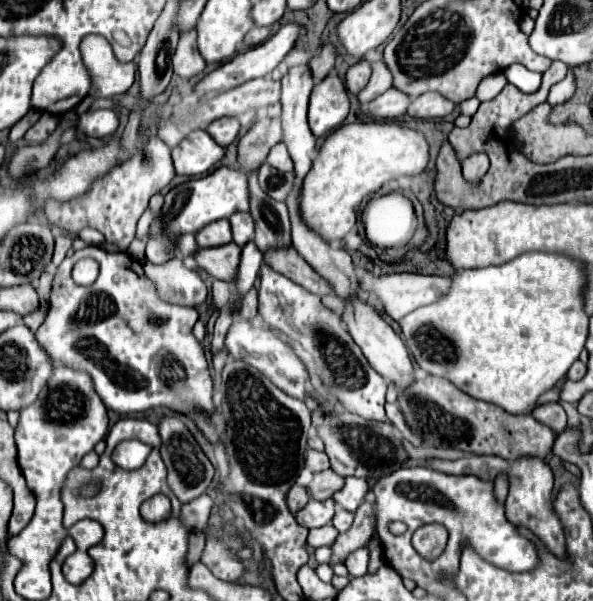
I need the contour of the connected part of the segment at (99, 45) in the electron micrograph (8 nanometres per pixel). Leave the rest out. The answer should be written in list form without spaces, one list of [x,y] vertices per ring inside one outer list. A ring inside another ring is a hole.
[[[96,34],[86,36],[82,40],[82,60],[86,70],[90,70],[90,78],[94,78],[94,90],[90,90],[88,96],[112,98],[124,94],[134,82],[134,62],[116,62],[106,38]]]

